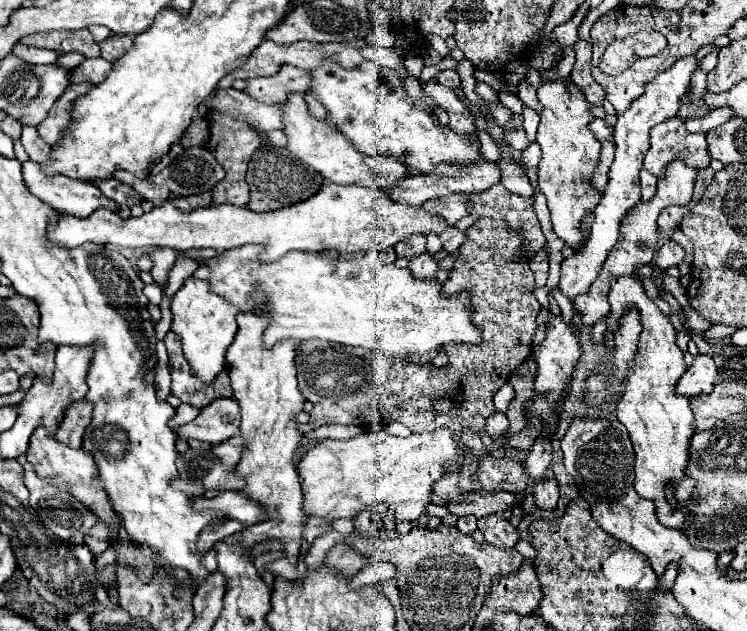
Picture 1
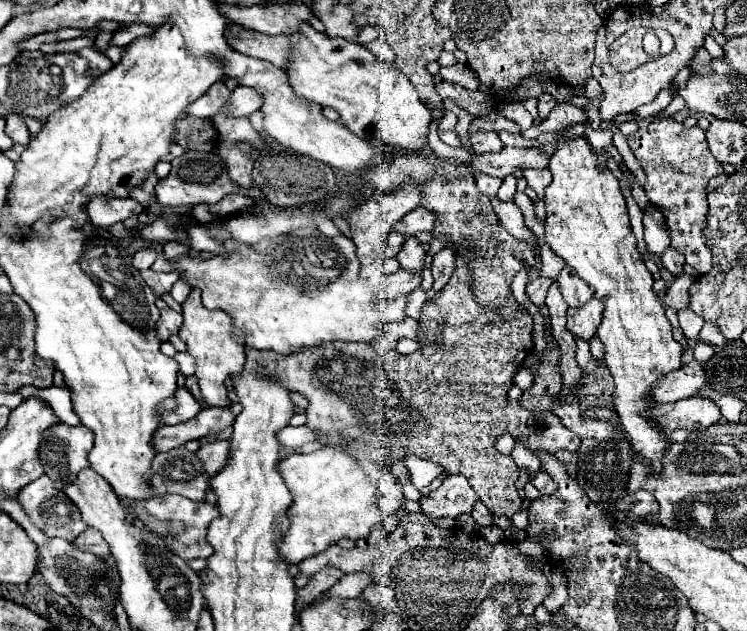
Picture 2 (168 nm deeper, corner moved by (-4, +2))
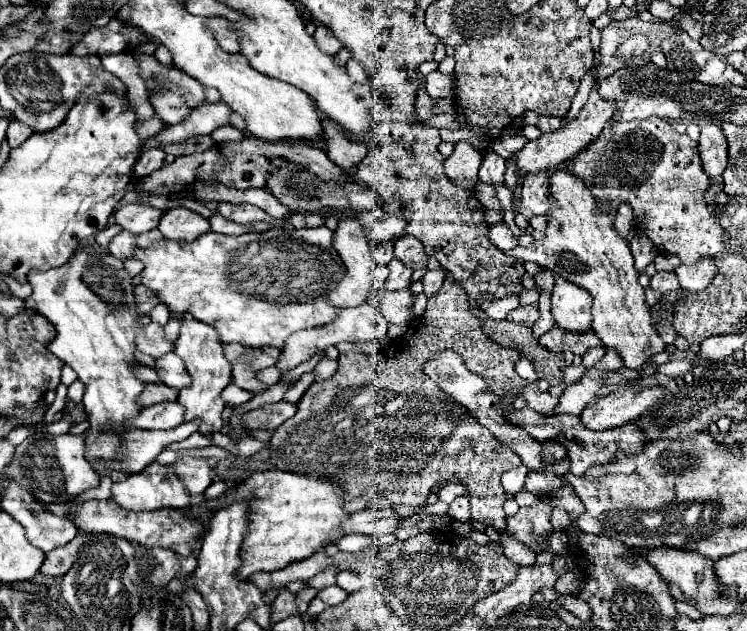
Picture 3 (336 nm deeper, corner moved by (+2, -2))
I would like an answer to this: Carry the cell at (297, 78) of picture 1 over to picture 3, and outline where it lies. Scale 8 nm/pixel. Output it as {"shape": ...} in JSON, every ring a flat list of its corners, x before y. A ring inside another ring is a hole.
{"shape":[[222,101,218,103,202,103,192,109,180,123,166,125,154,139,158,143,182,143,196,135,210,135,222,125,228,125,230,107]]}

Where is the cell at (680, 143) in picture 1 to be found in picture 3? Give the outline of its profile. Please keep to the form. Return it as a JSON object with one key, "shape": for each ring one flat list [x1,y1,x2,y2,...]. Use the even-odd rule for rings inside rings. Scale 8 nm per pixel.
{"shape":[[650,117,644,121,630,121,630,123,606,123,602,133,586,147,582,149,574,159,564,161,556,167,548,167,548,171,526,175,522,183,522,201,520,201,520,213,526,219,532,219,536,215,548,215,554,209,554,199,548,189,550,175,554,171,568,171,580,177,586,185,590,185,592,195,598,199,598,211,616,211,620,203,630,203,634,209,634,223,640,231,648,235,648,239,656,245,656,249,664,253,674,253,680,257,682,263,694,263,702,257,714,257,724,251,726,243,726,231,720,227,720,221,716,215,708,211,704,193,708,189,708,175,704,175,700,167,700,157,696,151,696,141,692,141,686,133,678,133,670,121,662,121,658,117]]}

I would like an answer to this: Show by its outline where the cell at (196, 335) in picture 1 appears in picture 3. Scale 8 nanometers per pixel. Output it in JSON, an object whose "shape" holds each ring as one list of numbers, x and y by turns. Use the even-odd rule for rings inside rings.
{"shape":[[184,319,182,327,180,327,180,335,178,335,176,345,174,345,174,353,184,361,186,373,192,377,190,387,182,389,180,397,178,397,178,403,184,405,184,409,186,409,184,421,200,419,202,421,200,429,198,429,200,435,218,433,224,425,222,411,226,407,220,393,226,385,230,385,230,373,232,373,232,365,224,357,220,337,206,323,198,323,196,319]]}

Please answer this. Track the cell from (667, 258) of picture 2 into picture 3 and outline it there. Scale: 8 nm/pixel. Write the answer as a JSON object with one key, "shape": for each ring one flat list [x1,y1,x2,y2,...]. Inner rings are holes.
{"shape":[[656,273,650,279,650,289,660,291,660,293,668,293,668,291,680,289,680,285,678,285,678,279,674,273]]}

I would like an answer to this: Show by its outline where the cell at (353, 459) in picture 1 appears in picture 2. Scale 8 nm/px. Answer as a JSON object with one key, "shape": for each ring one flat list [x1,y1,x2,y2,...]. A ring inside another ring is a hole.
{"shape":[[330,445,314,453,296,453,282,459,280,471,286,479,286,485,290,487,290,493,294,495,294,507,290,507,290,529,288,535,280,539,280,555,288,563,300,563,306,557,318,555,342,537,350,537,354,541,368,537,376,523,382,523,386,517,396,515,396,511,404,507,406,497,402,493,402,487,404,481,410,481,410,473,406,477,398,477,386,465,380,465,372,459,358,459,350,449]]}

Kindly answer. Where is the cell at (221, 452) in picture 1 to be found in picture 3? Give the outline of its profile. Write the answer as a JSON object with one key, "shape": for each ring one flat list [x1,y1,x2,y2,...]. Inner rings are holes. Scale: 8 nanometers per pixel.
{"shape":[[184,455,176,459,170,467,174,469,174,475,184,483,190,495,202,495,212,483,212,467,206,459]]}

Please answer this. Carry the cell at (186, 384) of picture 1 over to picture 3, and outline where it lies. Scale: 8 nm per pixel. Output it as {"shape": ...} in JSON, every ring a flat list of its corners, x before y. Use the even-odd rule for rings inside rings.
{"shape":[[166,353,164,357,156,359,156,371,162,375,162,381,166,381,176,389,182,389,188,385,188,377,184,375,184,365,174,353]]}

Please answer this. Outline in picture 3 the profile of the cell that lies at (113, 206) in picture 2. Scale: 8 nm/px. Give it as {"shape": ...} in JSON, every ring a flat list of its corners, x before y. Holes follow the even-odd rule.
{"shape":[[134,203,134,205,124,205,116,211,116,223,134,235,140,235,144,231,156,229,160,219,164,217,164,211,154,209,144,203]]}

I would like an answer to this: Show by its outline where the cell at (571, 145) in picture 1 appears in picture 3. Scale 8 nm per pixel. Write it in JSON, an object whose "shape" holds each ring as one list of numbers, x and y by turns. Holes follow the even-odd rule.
{"shape":[[556,171,552,175,550,191,560,209,550,211,546,217,546,237,542,241,534,241,527,248,518,245,506,251,506,255,548,267,558,277,586,289,594,297,592,329,596,337,602,339,604,347,616,349,626,367,642,369,642,365,652,355,664,351,666,345,652,325,650,311,644,303,644,289,638,285,640,273,634,269,630,247,614,231,616,213,598,213,596,197,588,191,586,183,564,171]]}

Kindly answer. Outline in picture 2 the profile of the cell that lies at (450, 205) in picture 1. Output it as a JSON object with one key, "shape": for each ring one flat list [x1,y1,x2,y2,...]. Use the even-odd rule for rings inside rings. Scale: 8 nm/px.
{"shape":[[416,207,406,215,406,219,402,219,402,223,398,223,398,227,394,227,394,231,400,231,402,235,416,235,422,231,432,231,436,225,438,215,434,211,426,207]]}

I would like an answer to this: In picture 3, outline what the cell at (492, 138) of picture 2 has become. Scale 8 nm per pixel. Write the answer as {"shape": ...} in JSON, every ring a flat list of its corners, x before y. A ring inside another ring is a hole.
{"shape":[[486,151,486,157,480,165,480,181,488,185,502,185,504,183,504,171,506,171,506,161,496,155,494,151]]}

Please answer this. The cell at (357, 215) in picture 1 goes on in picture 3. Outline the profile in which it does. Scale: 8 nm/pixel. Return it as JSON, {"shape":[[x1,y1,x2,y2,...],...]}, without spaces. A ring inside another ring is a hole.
{"shape":[[428,269,428,271,424,273,422,285,424,285,424,295,426,295,426,299,430,299,430,297,442,287,444,277,446,277,444,269,436,269,436,271,430,271,430,269]]}

